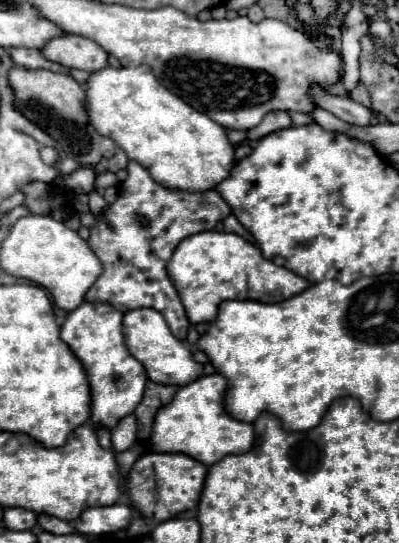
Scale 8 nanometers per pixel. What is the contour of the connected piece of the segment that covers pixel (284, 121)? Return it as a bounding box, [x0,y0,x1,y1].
[247,112,291,140]

